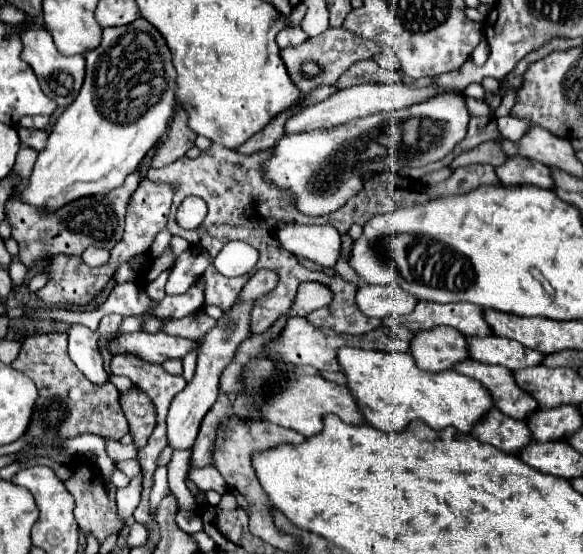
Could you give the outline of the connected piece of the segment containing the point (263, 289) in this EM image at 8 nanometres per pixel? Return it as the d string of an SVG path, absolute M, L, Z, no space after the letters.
M259 270L255 276L251 276L249 282L245 284L245 290L241 292L241 302L231 312L225 312L223 318L217 322L217 326L201 340L195 378L193 378L193 382L189 382L185 386L185 390L181 394L177 394L177 398L173 398L171 408L169 408L169 416L167 416L167 444L173 450L191 450L193 448L193 442L195 442L197 432L199 432L199 424L201 424L203 416L207 414L207 410L217 400L217 390L219 390L217 382L219 382L221 370L233 358L237 346L251 334L249 332L249 310L253 306L253 300L257 300L257 296L267 294L269 290L273 290L275 284L277 284L277 276L271 274L269 270Z

